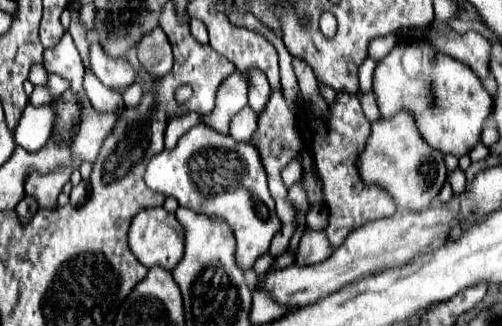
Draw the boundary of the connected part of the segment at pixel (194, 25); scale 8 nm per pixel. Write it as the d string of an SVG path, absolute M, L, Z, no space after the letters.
M191 19L191 33L193 33L193 37L195 37L199 43L209 43L209 35L207 35L207 29L205 29L203 21Z

